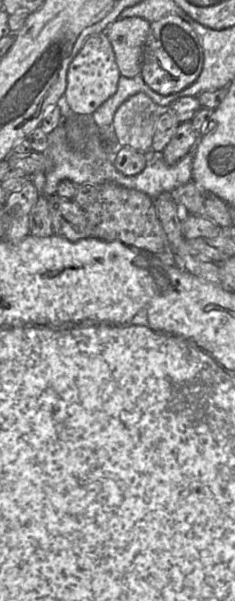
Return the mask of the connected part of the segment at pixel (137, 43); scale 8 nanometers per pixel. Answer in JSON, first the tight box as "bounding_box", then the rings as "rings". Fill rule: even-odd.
{"bounding_box":[106,17,150,78],"rings":[[[140,17],[118,18],[106,28],[122,76],[133,78],[141,73],[149,29],[150,22]]]}

